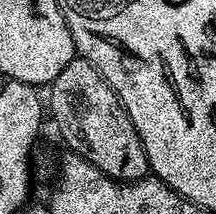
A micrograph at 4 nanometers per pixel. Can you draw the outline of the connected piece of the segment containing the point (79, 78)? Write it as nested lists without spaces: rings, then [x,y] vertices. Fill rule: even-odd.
[[[75,58],[49,86],[51,100],[47,112],[53,115],[70,153],[82,156],[112,180],[128,182],[150,175],[149,159],[135,126],[111,86],[97,73],[95,65]]]

